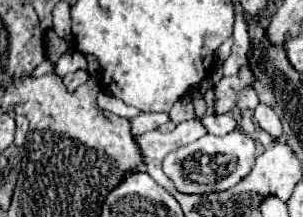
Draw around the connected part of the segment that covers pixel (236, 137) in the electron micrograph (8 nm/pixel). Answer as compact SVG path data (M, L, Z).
M231 131L223 137L205 135L191 145L183 145L177 151L171 151L163 159L163 171L173 181L175 189L185 195L203 195L219 193L237 185L255 165L255 141L241 133Z

